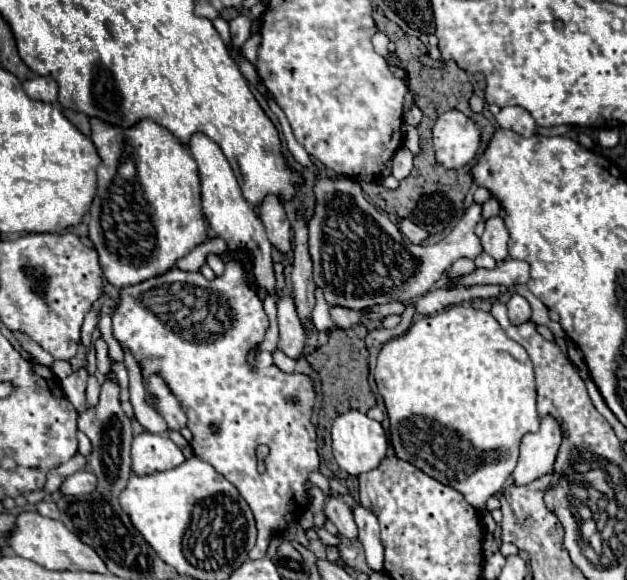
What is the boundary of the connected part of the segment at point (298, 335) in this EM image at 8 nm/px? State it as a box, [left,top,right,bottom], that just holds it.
[278,297,306,359]

